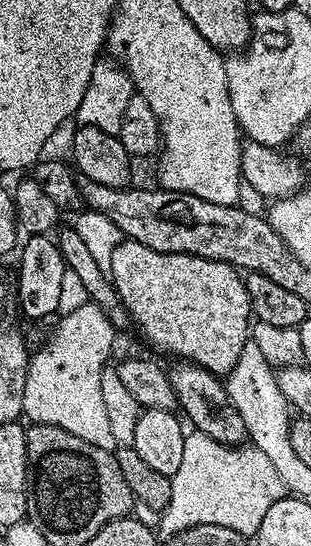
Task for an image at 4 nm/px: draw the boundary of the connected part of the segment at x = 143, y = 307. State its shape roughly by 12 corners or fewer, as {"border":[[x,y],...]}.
{"border":[[122,239],[110,283],[154,348],[231,373],[243,273]]}

